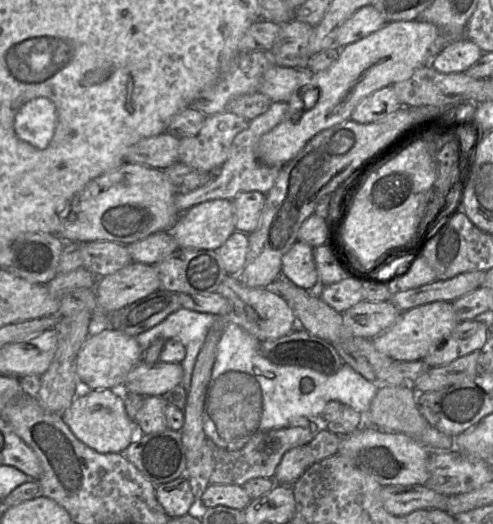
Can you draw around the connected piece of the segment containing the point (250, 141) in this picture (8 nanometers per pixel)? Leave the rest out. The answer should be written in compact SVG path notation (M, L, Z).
M272 102L266 112L250 120L247 128L239 132L233 139L229 157L221 166L219 175L213 177L209 183L202 187L188 193L175 195L174 203L178 212L181 214L194 205L209 200L232 200L241 192L258 191L266 194L274 185L281 167L263 164L257 157L257 146L260 138L285 118L288 109L289 106L286 102Z

